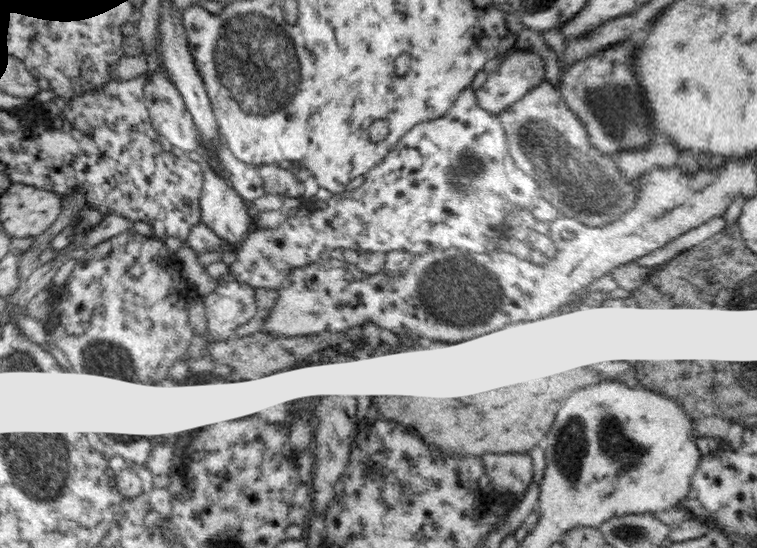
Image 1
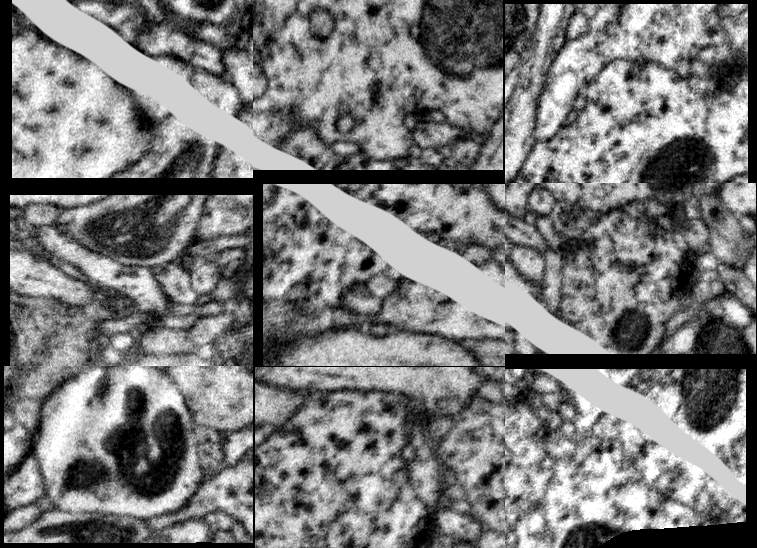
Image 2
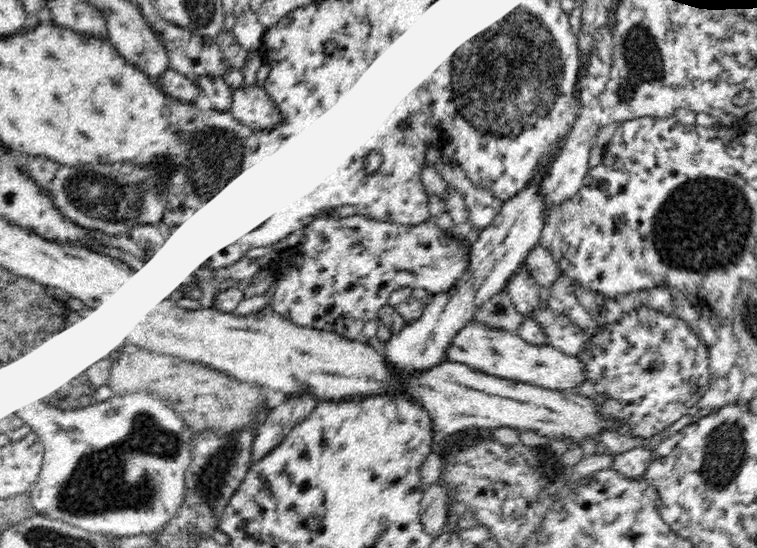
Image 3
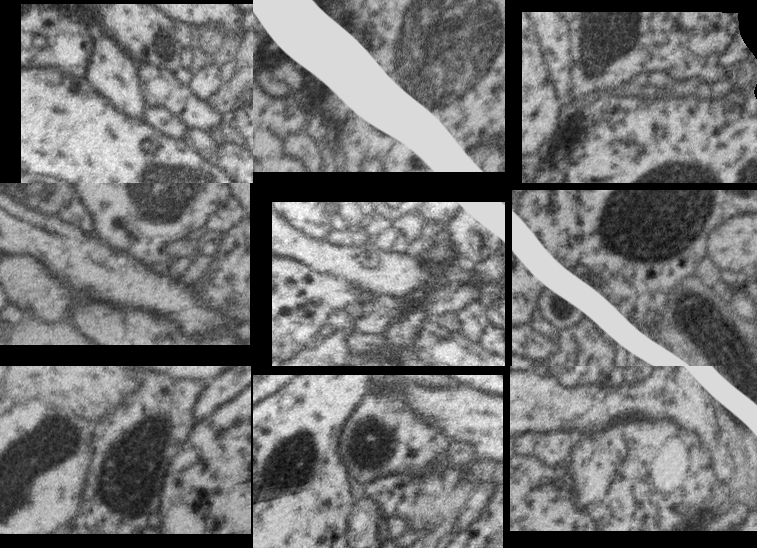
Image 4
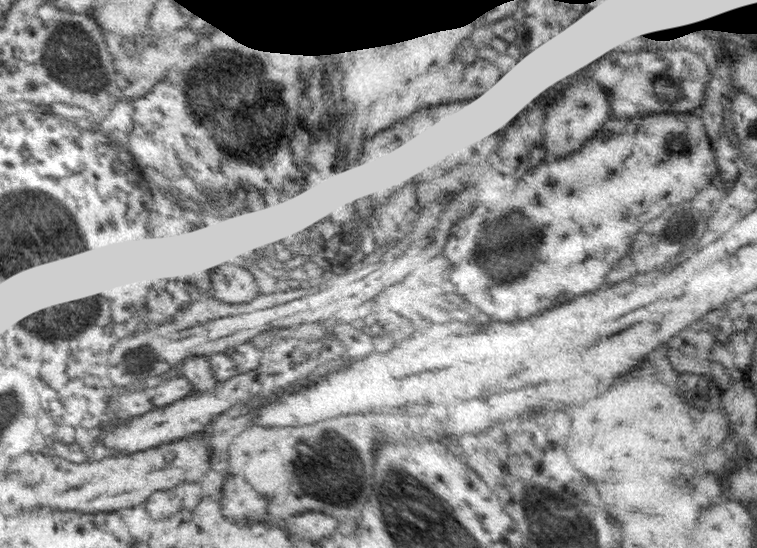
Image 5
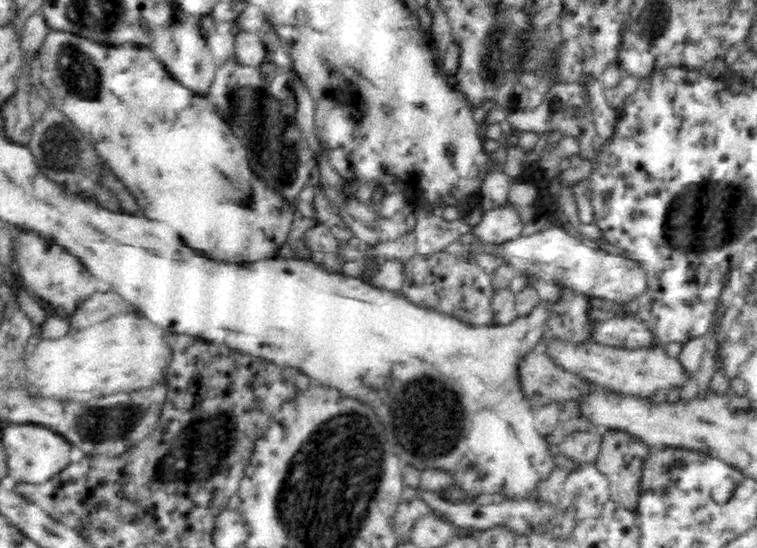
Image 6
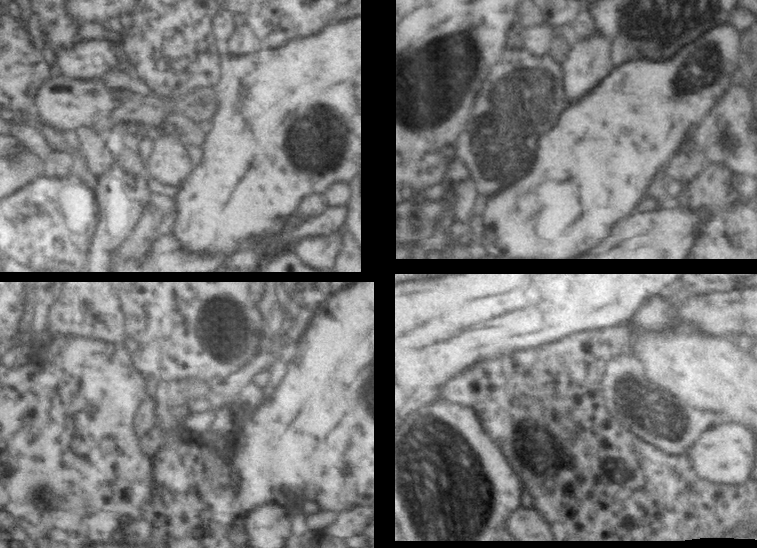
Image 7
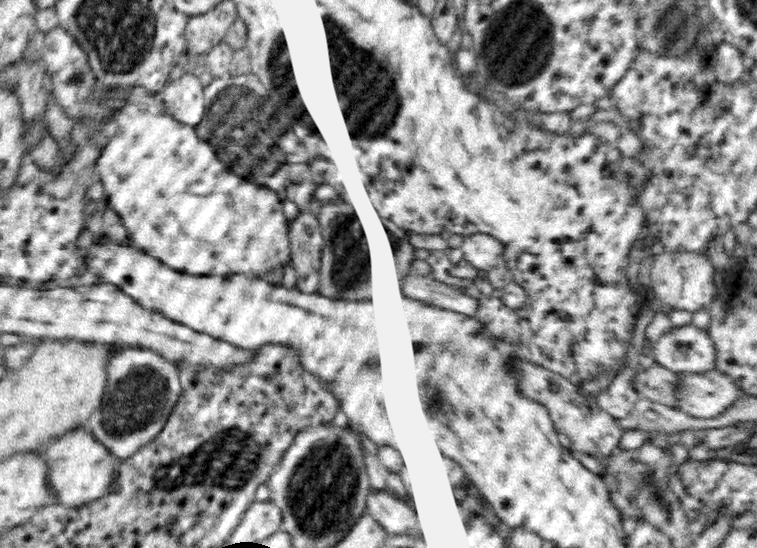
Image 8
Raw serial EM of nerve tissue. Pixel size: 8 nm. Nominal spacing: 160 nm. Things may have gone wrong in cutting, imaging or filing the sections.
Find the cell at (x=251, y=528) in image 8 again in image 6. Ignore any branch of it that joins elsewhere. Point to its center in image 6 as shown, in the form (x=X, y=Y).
(x=230, y=533)

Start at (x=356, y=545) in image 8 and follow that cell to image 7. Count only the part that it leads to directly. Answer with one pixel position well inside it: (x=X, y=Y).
(x=348, y=264)

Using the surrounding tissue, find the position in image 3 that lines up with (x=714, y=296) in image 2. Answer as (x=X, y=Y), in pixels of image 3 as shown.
(x=735, y=388)

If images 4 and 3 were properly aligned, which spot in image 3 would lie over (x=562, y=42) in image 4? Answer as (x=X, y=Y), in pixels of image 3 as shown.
(x=597, y=64)

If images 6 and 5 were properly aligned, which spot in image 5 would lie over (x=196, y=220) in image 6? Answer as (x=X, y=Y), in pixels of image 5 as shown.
(x=561, y=281)

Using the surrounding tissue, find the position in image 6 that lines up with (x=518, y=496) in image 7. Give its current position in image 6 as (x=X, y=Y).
(x=256, y=496)

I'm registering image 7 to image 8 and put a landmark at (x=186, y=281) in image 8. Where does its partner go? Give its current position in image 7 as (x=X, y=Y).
(x=571, y=278)

